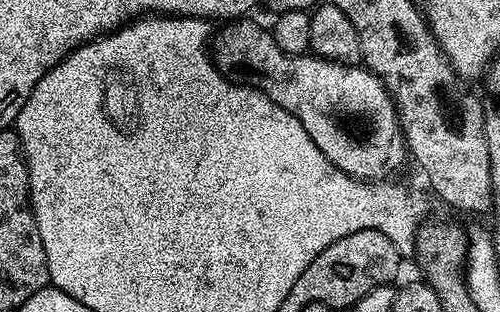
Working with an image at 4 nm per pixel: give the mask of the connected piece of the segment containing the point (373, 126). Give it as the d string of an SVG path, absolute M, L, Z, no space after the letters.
M235 20L223 31L214 35L209 50L213 55L215 67L228 76L240 74L240 79L250 81L256 87L262 88L267 97L279 106L284 106L309 132L313 144L325 152L325 156L338 170L344 170L351 178L360 180L383 180L391 170L391 161L395 158L395 149L401 146L401 127L399 112L385 84L362 65L343 66L339 62L329 62L318 56L300 56L286 54L275 43L275 35L270 29L262 30L251 20Z

